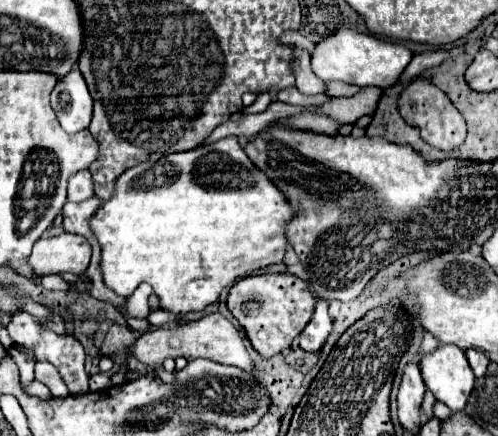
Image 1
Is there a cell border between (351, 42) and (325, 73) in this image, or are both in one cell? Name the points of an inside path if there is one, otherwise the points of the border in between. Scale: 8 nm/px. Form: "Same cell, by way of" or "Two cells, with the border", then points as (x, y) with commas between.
Same cell, by way of (336, 60)

